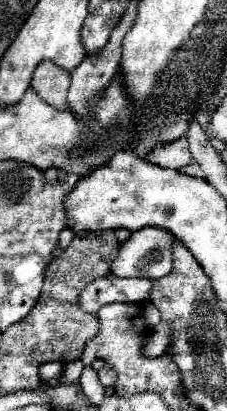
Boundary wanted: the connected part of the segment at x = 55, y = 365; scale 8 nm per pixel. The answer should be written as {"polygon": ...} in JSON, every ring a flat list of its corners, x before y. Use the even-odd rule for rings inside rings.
{"polygon":[[47,362,47,364,43,364,41,370,39,370,39,378,41,378,41,380,59,378,61,370,63,370,63,362]]}

